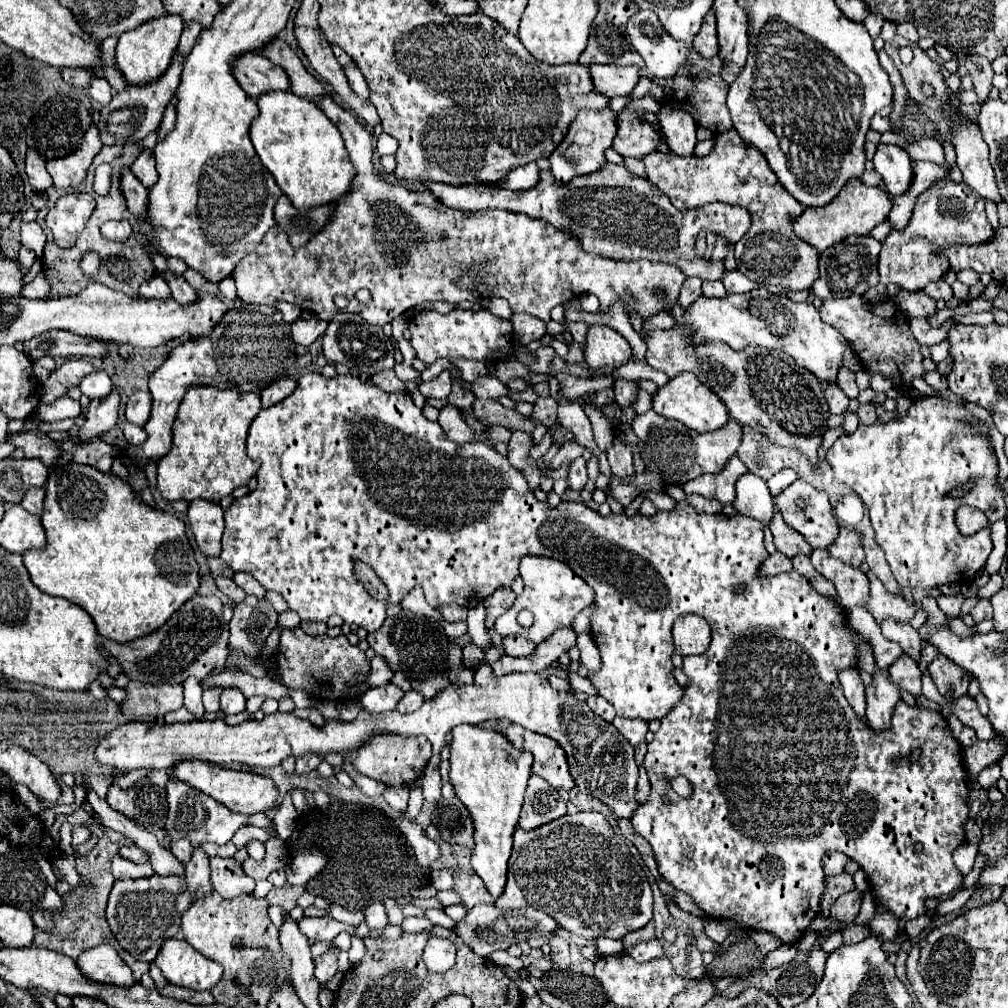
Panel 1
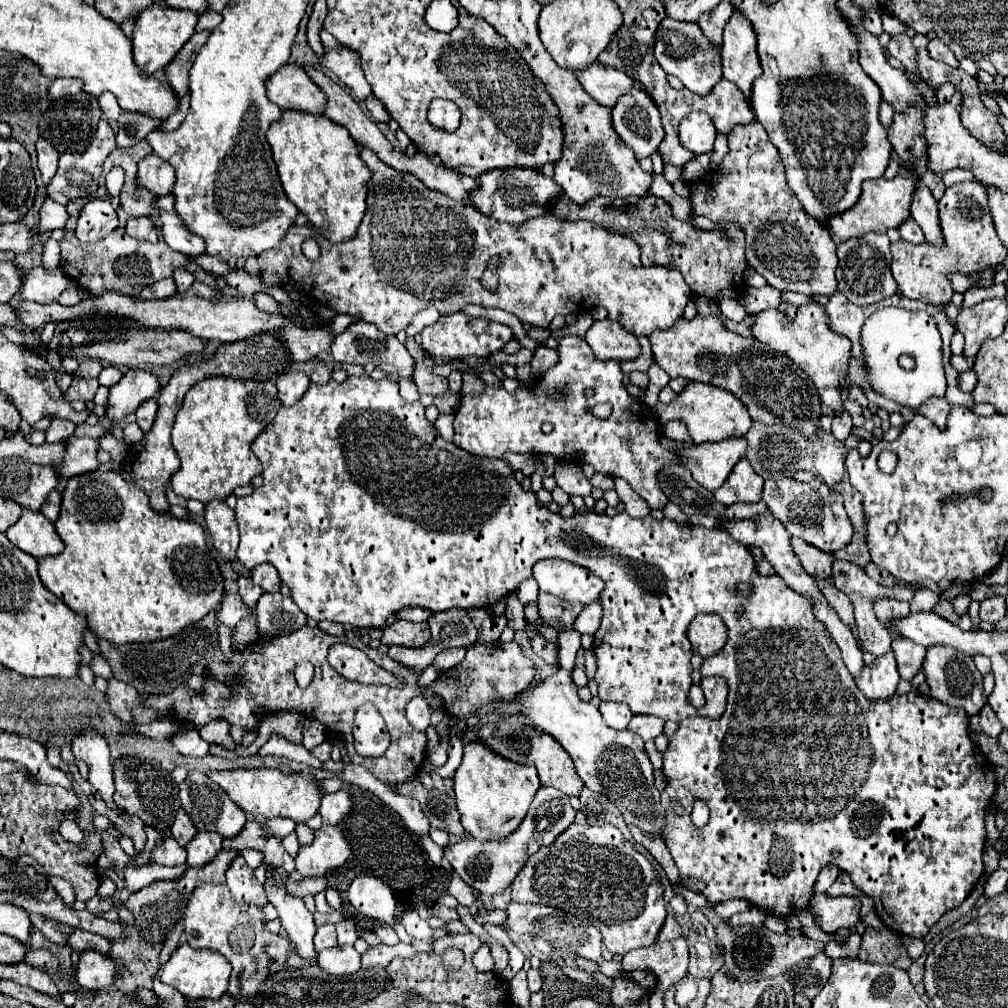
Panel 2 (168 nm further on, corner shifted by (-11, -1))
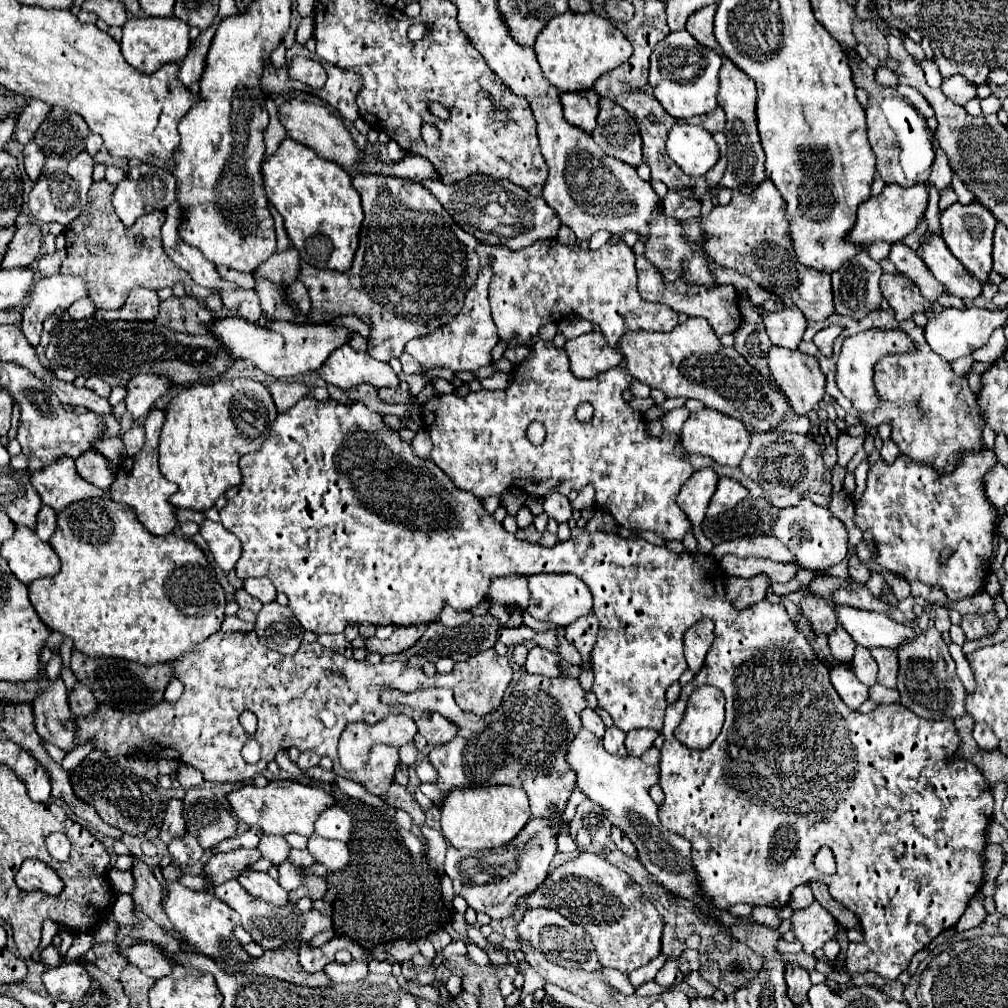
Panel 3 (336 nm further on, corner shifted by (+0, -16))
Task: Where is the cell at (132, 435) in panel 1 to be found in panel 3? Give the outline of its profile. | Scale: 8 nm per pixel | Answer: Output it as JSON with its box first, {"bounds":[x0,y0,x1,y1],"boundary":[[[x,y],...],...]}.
{"bounds":[30,456,104,512],"boundary":[[[62,456],[62,460],[54,460],[50,468],[42,468],[42,472],[30,474],[30,482],[40,494],[42,502],[52,506],[56,512],[64,510],[76,500],[104,496],[104,490],[80,480],[70,456]]]}

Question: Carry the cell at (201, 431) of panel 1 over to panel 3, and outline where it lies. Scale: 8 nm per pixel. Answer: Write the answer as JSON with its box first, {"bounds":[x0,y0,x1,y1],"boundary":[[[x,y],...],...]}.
{"bounds":[160,378,278,512],"boundary":[[[236,378],[234,382],[220,380],[212,384],[194,384],[180,390],[180,394],[166,406],[166,422],[160,434],[160,472],[166,480],[178,484],[178,492],[170,496],[170,504],[174,508],[188,508],[198,512],[212,508],[228,488],[234,488],[242,482],[238,468],[240,456],[260,450],[276,416],[278,412],[268,388],[248,378]]]}

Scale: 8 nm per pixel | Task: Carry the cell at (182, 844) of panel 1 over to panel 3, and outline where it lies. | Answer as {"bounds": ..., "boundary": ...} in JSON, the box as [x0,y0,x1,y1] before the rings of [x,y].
{"bounds":[158,800,186,844],"boundary":[[[170,800],[158,840],[170,844],[174,836],[184,836],[184,834],[186,834],[186,822],[182,818],[182,800]]]}

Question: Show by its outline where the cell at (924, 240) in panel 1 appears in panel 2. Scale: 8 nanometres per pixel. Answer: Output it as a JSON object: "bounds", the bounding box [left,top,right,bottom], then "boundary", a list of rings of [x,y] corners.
{"bounds":[891,181,1007,305],"boundary":[[[979,181],[957,183],[949,187],[943,199],[939,201],[939,217],[945,247],[933,247],[929,243],[909,245],[907,241],[897,241],[891,245],[891,271],[901,293],[907,299],[919,299],[931,305],[949,303],[951,285],[949,281],[945,281],[945,273],[983,273],[985,269],[1003,263],[1007,257],[1007,249],[1001,245],[993,227],[991,211],[987,205],[987,187]]]}

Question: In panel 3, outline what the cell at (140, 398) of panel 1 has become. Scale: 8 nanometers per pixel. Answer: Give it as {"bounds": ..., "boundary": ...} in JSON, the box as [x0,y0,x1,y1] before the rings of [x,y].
{"bounds":[122,424,144,456],"boundary":[[[134,424],[124,436],[122,436],[122,442],[126,446],[126,452],[128,456],[136,456],[144,444],[144,428],[140,424]]]}

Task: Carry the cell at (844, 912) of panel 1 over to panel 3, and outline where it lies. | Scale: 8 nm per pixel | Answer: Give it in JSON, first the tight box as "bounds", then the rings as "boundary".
{"bounds":[790,902,842,954],"boundary":[[[818,902],[800,912],[792,912],[790,922],[794,936],[802,942],[804,952],[808,954],[814,954],[818,948],[822,948],[842,928]]]}

